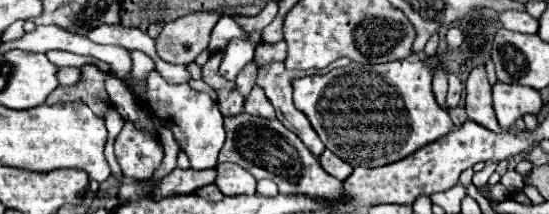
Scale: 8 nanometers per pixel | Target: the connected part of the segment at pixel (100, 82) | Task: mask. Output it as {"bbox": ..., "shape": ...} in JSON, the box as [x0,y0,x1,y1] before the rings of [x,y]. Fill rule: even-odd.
{"bbox":[47,65,111,117],"shape":[[[95,65],[83,67],[83,81],[71,87],[55,89],[47,103],[67,103],[67,101],[81,101],[85,103],[95,115],[103,117],[111,109],[111,101],[105,93],[105,73],[101,73]]]}

